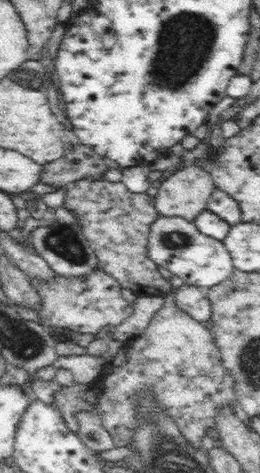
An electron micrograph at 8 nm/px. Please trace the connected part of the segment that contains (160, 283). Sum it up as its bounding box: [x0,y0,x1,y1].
[66,180,173,296]

